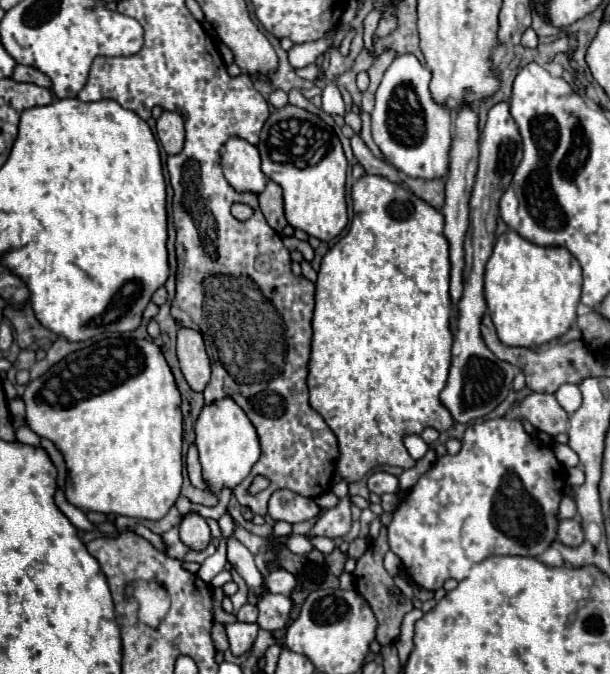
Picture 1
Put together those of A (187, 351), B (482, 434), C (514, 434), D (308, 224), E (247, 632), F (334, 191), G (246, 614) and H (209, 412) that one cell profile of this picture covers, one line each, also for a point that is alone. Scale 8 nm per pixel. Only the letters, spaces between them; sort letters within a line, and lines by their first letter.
A
B C
D F
E
G
H

